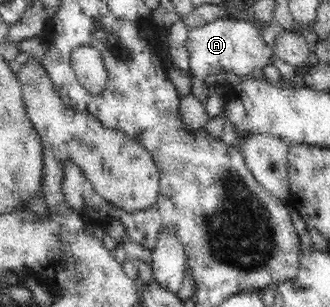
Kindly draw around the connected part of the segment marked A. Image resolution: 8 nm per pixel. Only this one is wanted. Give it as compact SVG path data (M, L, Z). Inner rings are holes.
M236 17L216 18L208 24L190 28L186 48L190 53L189 72L200 79L223 72L242 77L253 70L262 71L262 68L272 64L275 54L262 38L257 24Z

